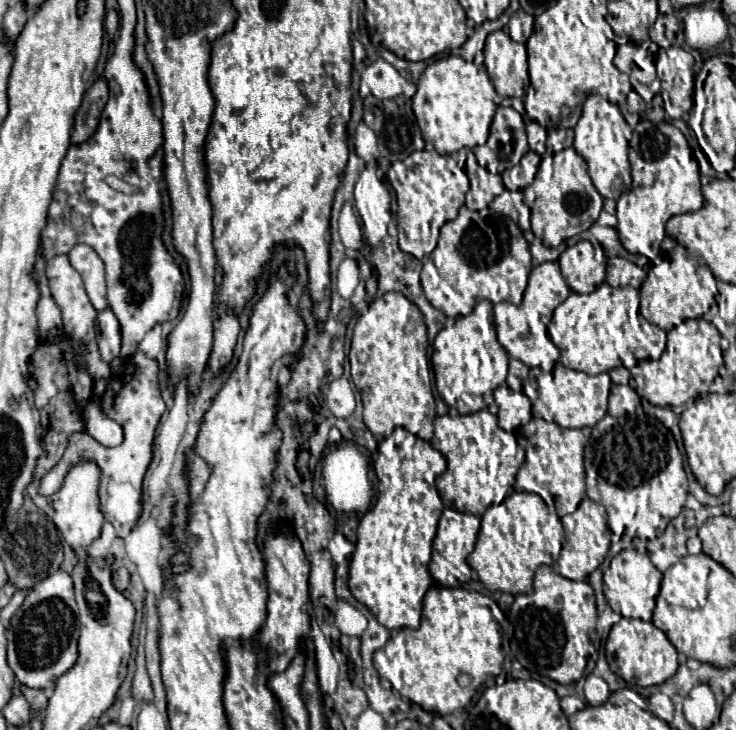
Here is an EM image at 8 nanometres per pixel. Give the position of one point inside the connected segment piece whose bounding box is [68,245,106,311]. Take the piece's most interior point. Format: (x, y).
(83, 258)

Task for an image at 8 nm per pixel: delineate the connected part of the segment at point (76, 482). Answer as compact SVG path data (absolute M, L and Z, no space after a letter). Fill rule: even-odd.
M88 461L72 465L72 469L66 473L66 477L62 481L62 487L50 497L38 495L38 479L40 479L40 473L34 473L34 481L26 487L26 493L36 503L36 507L40 511L44 511L56 523L62 537L66 539L66 543L72 545L72 549L76 553L86 551L92 545L92 541L100 535L100 529L104 523L104 515L100 511L100 495L98 495L100 467L96 467L96 463L88 463Z

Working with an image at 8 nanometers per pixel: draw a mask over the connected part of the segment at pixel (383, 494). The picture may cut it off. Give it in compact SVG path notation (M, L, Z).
M396 427L396 431L378 445L378 453L374 459L374 471L380 481L378 483L378 503L362 517L358 525L356 551L350 563L350 591L360 603L364 603L374 613L374 617L384 627L416 629L422 617L422 599L432 585L428 563L430 563L432 539L436 535L436 525L444 511L440 495L434 487L434 479L446 471L446 459L428 441L412 435L404 427Z

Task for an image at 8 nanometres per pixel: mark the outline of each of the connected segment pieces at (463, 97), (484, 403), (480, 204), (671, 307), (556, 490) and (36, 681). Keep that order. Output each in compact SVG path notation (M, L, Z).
M448 55L428 65L418 81L418 91L412 97L412 109L422 131L422 137L434 145L440 155L450 155L462 147L484 145L488 129L496 113L496 91L484 67L464 61L460 55Z
M480 301L472 315L458 317L452 327L444 327L434 339L432 369L436 375L436 389L446 405L458 413L476 413L494 403L494 389L506 381L509 356L496 339L494 313L490 301Z
M468 150L465 171L469 178L469 193L473 197L474 209L484 209L496 195L504 191L500 174L492 174L481 167L472 152Z
M676 245L660 265L648 271L646 283L640 287L640 313L646 321L670 331L684 319L702 317L712 307L716 293L716 279L708 265L702 259L694 259L682 245Z
M532 419L528 425L516 431L520 447L526 451L526 461L516 475L516 491L530 491L540 495L554 507L558 517L574 513L586 495L584 489L584 445L586 437L580 429L562 429L556 423L544 419Z
M56 571L28 591L6 631L8 665L22 685L30 689L54 689L56 679L76 663L76 639L80 637L76 611L72 577L66 571Z

